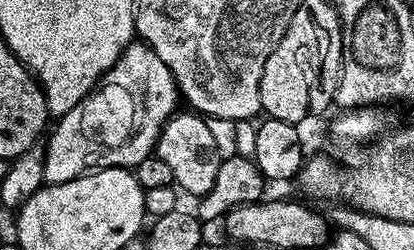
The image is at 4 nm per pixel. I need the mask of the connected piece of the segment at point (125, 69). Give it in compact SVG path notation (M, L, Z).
M141 40L130 42L112 68L76 108L57 119L44 145L46 182L67 182L107 166L132 168L151 157L168 119L180 106L178 85L164 60Z

